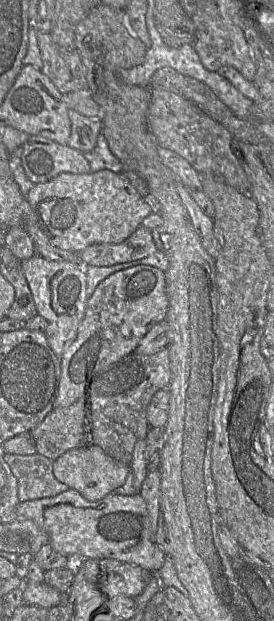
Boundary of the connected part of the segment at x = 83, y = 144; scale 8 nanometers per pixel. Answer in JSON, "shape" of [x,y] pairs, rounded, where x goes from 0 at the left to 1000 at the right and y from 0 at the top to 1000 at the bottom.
{"shape":[[[255,174],[248,185],[259,195],[248,235],[299,246],[336,243],[350,237],[358,219],[369,216],[372,195],[321,190]]]}

